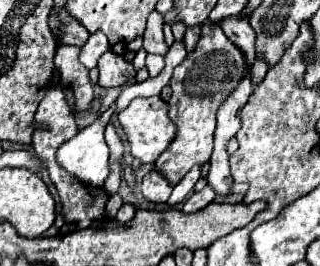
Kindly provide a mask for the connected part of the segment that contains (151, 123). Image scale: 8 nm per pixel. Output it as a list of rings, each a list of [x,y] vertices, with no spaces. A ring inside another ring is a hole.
[[[135,97],[123,111],[117,113],[117,119],[131,145],[131,155],[141,163],[153,163],[155,157],[167,149],[171,137],[175,137],[175,125],[171,125],[171,119],[167,117],[167,103],[161,97]]]

